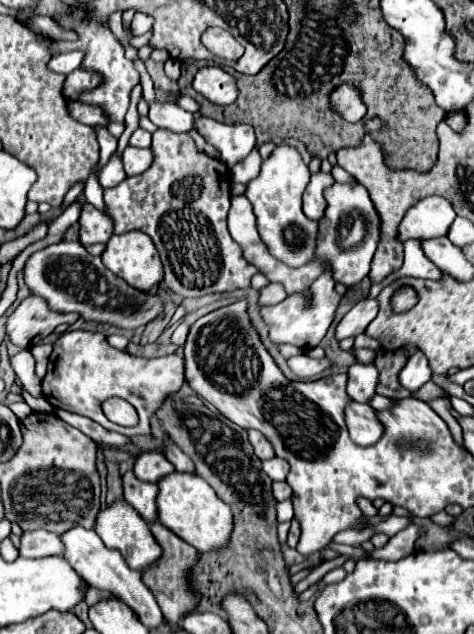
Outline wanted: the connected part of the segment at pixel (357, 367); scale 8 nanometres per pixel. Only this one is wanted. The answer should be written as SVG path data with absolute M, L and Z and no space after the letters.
M354 363L348 369L348 383L346 383L346 393L348 397L352 397L354 401L364 401L368 403L368 399L374 395L378 383L378 371L374 365L362 365L362 363Z

